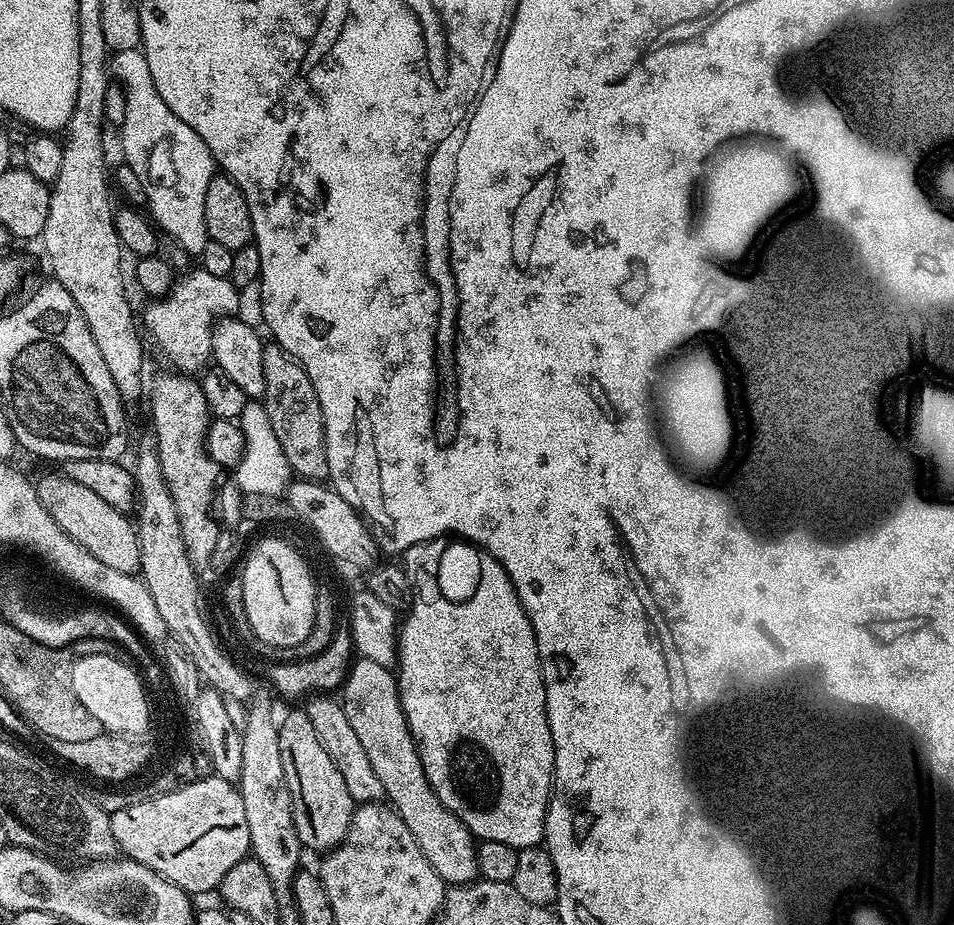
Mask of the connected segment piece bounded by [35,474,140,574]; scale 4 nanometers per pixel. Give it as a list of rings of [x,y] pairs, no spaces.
[[[63,474],[46,476],[41,482],[39,480],[35,487],[42,506],[46,508],[50,516],[54,518],[54,521],[58,522],[58,525],[70,538],[80,543],[90,554],[94,554],[99,561],[106,562],[111,569],[133,574],[139,573],[140,547],[138,546],[138,538],[136,537],[133,521],[125,513],[114,510],[114,506],[110,506],[110,502],[105,502],[104,499],[98,498],[98,494],[93,494],[87,486],[82,486],[81,483],[74,482]]]

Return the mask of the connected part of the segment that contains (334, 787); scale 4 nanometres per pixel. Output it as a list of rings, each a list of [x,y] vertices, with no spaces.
[[[307,711],[290,713],[284,721],[279,721],[278,727],[278,751],[282,753],[282,770],[290,790],[294,830],[298,830],[298,838],[305,849],[327,853],[344,839],[348,823],[352,821],[352,795],[346,790],[342,774],[338,774],[338,766],[334,766],[330,754],[326,754],[322,742],[318,742],[314,722],[310,722]]]

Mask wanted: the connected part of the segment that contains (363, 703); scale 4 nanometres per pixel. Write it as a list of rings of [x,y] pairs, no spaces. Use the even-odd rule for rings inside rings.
[[[357,659],[348,669],[348,679],[342,689],[342,703],[350,727],[362,741],[366,758],[370,758],[370,766],[374,766],[374,774],[378,774],[378,782],[382,782],[387,803],[400,815],[402,822],[406,822],[410,834],[414,834],[414,842],[418,842],[422,854],[426,854],[426,862],[438,870],[445,885],[473,883],[480,874],[476,857],[477,841],[472,831],[453,812],[446,810],[446,806],[442,806],[428,784],[416,743],[408,729],[406,714],[402,710],[400,685],[393,669],[378,666],[378,662]]]

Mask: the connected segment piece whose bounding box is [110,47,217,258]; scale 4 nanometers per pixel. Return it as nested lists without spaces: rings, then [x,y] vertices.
[[[139,47],[115,53],[110,60],[110,72],[115,79],[117,76],[121,80],[119,83],[126,102],[126,118],[119,129],[120,144],[124,147],[123,163],[128,164],[141,179],[146,208],[155,227],[165,237],[172,236],[173,242],[182,251],[189,252],[192,258],[198,258],[209,239],[206,230],[206,186],[210,186],[217,171],[216,161],[206,142],[202,142],[202,138],[198,138],[198,134],[194,134],[194,130],[190,130],[190,126],[186,126],[186,122],[182,122],[182,118],[178,118],[178,114],[166,106],[166,102],[162,102],[162,94],[158,94],[158,86],[154,86],[154,78],[150,78],[150,66],[146,66],[146,58]]]

